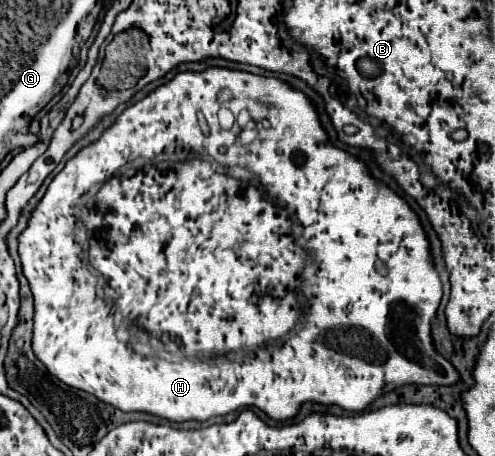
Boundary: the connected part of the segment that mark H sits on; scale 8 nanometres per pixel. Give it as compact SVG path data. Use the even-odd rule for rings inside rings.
M208 68L200 74L194 74L194 72L176 74L168 84L156 88L144 100L128 106L120 114L116 124L100 136L98 142L94 142L92 146L86 146L84 150L80 150L74 158L70 158L66 162L66 166L50 182L46 196L40 200L40 204L32 212L28 228L20 234L18 242L20 242L18 250L20 250L22 270L30 282L30 290L34 294L34 306L36 306L34 338L32 338L34 354L52 372L52 376L56 376L64 384L80 388L84 392L90 392L98 400L106 400L106 404L112 404L114 408L120 408L124 412L140 410L140 412L160 416L164 420L184 422L184 420L208 420L212 416L224 416L238 408L254 406L254 408L260 408L262 412L266 412L274 420L288 420L298 412L300 404L304 404L304 402L336 404L344 410L360 412L376 396L380 396L382 392L394 390L396 386L402 386L402 384L452 386L452 384L460 382L456 368L442 356L436 356L434 346L432 346L430 322L436 316L436 310L440 306L442 284L440 284L438 272L432 266L428 240L420 226L418 216L410 210L410 206L406 204L404 198L400 198L398 194L394 194L392 190L382 186L378 180L374 180L360 160L346 154L344 150L330 146L326 132L322 130L322 126L318 122L318 114L316 114L312 102L302 92L292 90L288 84L284 84L276 78L266 78L266 76L246 74L246 72L232 72L232 70L224 70L224 68ZM224 88L228 88L232 92L232 98L228 102L218 100L220 90L224 90ZM220 108L230 108L234 112L234 116L238 116L242 110L248 110L250 118L252 118L250 130L258 132L256 140L252 140L246 146L236 146L234 136L230 132L222 132L218 128L216 112ZM178 150L184 150L184 152L192 150L192 154L198 158L192 158L188 154L188 158L184 162L178 162L172 166L168 162L154 162L160 154L164 154L164 152L174 154ZM206 160L212 160L216 164L216 168L238 166L238 168L252 172L254 184L264 186L266 194L270 194L274 200L280 200L280 206L284 206L286 212L290 212L294 216L294 224L286 218L284 210L280 210L276 204L262 198L260 188L256 188L254 184L232 182L232 178L214 172L210 162L206 162ZM90 188L100 188L100 190L96 194L94 212L88 212L86 226L90 230L98 232L98 238L94 242L96 246L90 244L87 252L83 253L82 244L77 240L78 219L74 222L74 218L76 218L76 210L80 206L80 196L84 196ZM302 250L306 252L306 258L314 260L314 264L318 268L316 282L312 286L306 280L302 280L302 284L298 280L298 272L302 270L302 260L304 260ZM376 262L382 262L386 266L386 274L376 272ZM100 276L106 278L106 286L104 286L106 296L102 296L104 300L98 296ZM304 304L308 304L310 310L308 310L308 314L302 316L302 322L298 324L298 308L302 308L302 312L304 312ZM116 310L122 314L122 322L132 324L132 330L134 330L132 340L120 342L116 338L116 316L114 316Z

